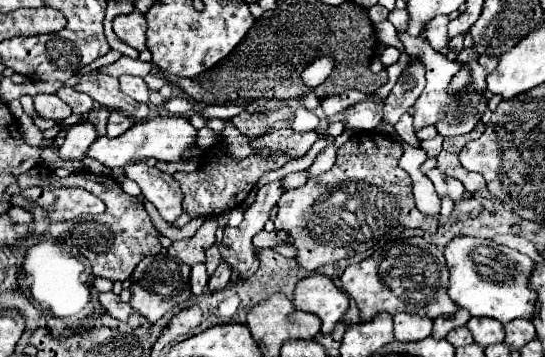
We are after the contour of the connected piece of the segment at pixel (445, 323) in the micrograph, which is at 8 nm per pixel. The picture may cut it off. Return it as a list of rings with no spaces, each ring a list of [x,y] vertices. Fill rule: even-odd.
[[[461,309],[461,311],[457,311],[457,315],[445,315],[445,317],[437,317],[435,321],[433,321],[433,337],[435,339],[445,339],[445,335],[451,331],[451,329],[455,329],[455,327],[461,327],[461,325],[465,325],[467,321],[469,321],[469,311],[465,311],[465,309]]]

